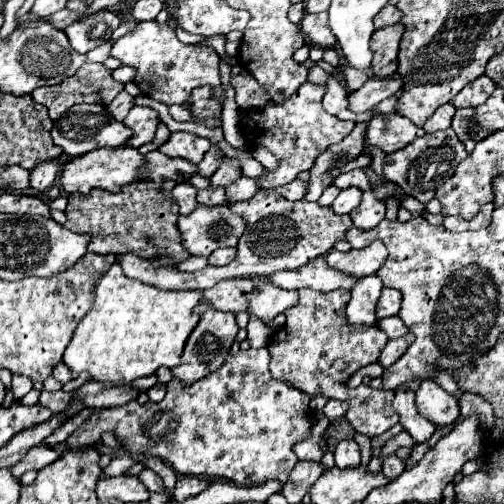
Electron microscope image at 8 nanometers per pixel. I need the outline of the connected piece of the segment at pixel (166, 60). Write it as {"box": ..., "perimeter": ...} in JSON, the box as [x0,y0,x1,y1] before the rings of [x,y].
{"box":[111,20,225,106],"perimeter":[[[155,20],[153,22],[137,22],[133,32],[121,36],[113,44],[111,56],[121,60],[121,64],[133,66],[137,70],[133,84],[141,90],[143,96],[149,96],[149,98],[163,102],[167,106],[187,104],[191,98],[191,90],[199,88],[199,86],[211,86],[213,98],[217,102],[225,100],[217,52],[213,48],[207,48],[207,46],[183,44],[177,38],[175,28],[171,24],[161,26]]]}

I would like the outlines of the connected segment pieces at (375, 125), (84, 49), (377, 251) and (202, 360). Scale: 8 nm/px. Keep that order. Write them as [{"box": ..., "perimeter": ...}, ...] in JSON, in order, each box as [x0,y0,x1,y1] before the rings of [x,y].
[{"box":[367,112,425,152],"perimeter":[[[393,112],[393,114],[379,114],[373,116],[367,122],[367,140],[369,144],[389,152],[395,152],[409,144],[409,140],[415,140],[419,136],[425,136],[425,130],[421,126],[415,126],[405,116]]]},{"box":[65,10,119,54],"perimeter":[[[101,10],[93,16],[85,16],[81,18],[79,22],[71,24],[65,34],[71,42],[71,48],[81,52],[81,54],[87,54],[89,50],[105,44],[111,40],[111,34],[113,30],[119,26],[119,18],[115,12],[111,10]]]},{"box":[325,240,387,278],"perimeter":[[[379,240],[375,244],[369,244],[363,250],[349,250],[349,252],[331,250],[325,256],[327,264],[333,270],[345,272],[353,278],[363,278],[363,276],[375,274],[377,268],[383,266],[385,258],[387,258],[387,248],[383,248],[383,244],[379,244]]]},{"box":[171,306,239,384],"perimeter":[[[207,306],[205,312],[201,314],[201,320],[199,324],[195,326],[195,330],[191,332],[187,344],[185,344],[185,350],[183,350],[183,356],[181,356],[181,364],[171,368],[173,376],[179,378],[181,382],[185,384],[193,384],[197,380],[201,380],[203,376],[219,370],[231,350],[231,344],[235,340],[235,334],[237,334],[239,326],[235,322],[235,314],[233,312],[221,312],[217,308],[211,308]]]}]

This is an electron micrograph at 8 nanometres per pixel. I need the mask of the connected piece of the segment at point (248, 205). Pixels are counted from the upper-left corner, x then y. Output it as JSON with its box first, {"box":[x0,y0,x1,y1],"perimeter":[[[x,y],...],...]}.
{"box":[117,188,353,290],"perimeter":[[[261,188],[249,200],[231,202],[229,208],[245,218],[247,228],[239,238],[235,260],[229,262],[227,266],[221,268],[207,266],[197,272],[179,272],[171,268],[147,268],[147,264],[143,264],[143,258],[131,254],[117,256],[117,260],[123,264],[127,276],[141,280],[145,284],[155,284],[167,290],[207,290],[225,278],[241,278],[247,274],[271,274],[277,270],[299,268],[309,260],[327,254],[337,240],[345,240],[347,230],[353,226],[349,216],[335,216],[331,206],[323,208],[317,202],[305,202],[305,200],[289,202],[277,192],[267,192],[265,188]]]}

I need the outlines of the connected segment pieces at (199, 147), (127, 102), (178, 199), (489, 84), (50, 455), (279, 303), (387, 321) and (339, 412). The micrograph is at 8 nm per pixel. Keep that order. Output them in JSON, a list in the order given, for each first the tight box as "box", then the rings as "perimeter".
[{"box":[159,132,211,164],"perimeter":[[[173,132],[169,136],[169,140],[159,148],[159,152],[167,154],[167,156],[179,156],[179,158],[195,160],[195,164],[199,164],[199,160],[203,160],[203,154],[207,152],[209,146],[211,146],[211,142],[207,138],[197,136],[197,134]]]},{"box":[107,90,133,120],"perimeter":[[[123,90],[123,92],[119,92],[119,96],[109,104],[107,110],[109,110],[109,114],[111,114],[115,120],[123,120],[123,118],[127,116],[127,112],[131,110],[131,106],[133,106],[133,96]]]},{"box":[171,184,197,214],"perimeter":[[[177,184],[171,190],[171,198],[179,206],[181,214],[189,214],[189,212],[193,212],[193,208],[197,208],[195,194],[197,194],[197,188],[191,184]]]},{"box":[451,76,495,108],"perimeter":[[[479,76],[479,78],[475,78],[471,84],[467,84],[467,88],[463,88],[453,100],[451,100],[451,104],[455,106],[455,108],[463,108],[463,106],[479,106],[479,104],[483,104],[489,96],[491,96],[491,92],[495,90],[495,82],[489,78],[489,76]]]},{"box":[11,444,61,476],"perimeter":[[[41,444],[41,446],[31,448],[31,450],[27,452],[27,456],[11,468],[11,472],[15,472],[15,476],[21,476],[21,474],[25,474],[27,470],[41,470],[41,468],[53,464],[53,462],[59,460],[59,458],[61,458],[61,452],[57,452],[57,450],[53,450],[53,448],[45,446],[45,444]]]},{"box":[247,286,297,324],"perimeter":[[[267,286],[267,288],[259,288],[253,290],[251,296],[247,296],[249,300],[249,314],[257,316],[263,324],[271,322],[277,314],[285,312],[287,308],[297,304],[297,292],[289,292],[283,288],[275,288],[275,286]]]},{"box":[379,316,409,338],"perimeter":[[[389,316],[379,320],[379,328],[389,336],[389,338],[399,338],[403,334],[409,332],[409,328],[403,324],[403,320],[399,316]]]},{"box":[323,398,347,420],"perimeter":[[[335,398],[327,400],[327,404],[325,404],[325,408],[323,408],[323,414],[325,414],[329,420],[339,420],[339,418],[345,416],[345,412],[347,412],[347,404],[343,404],[343,402],[335,400]]]}]

